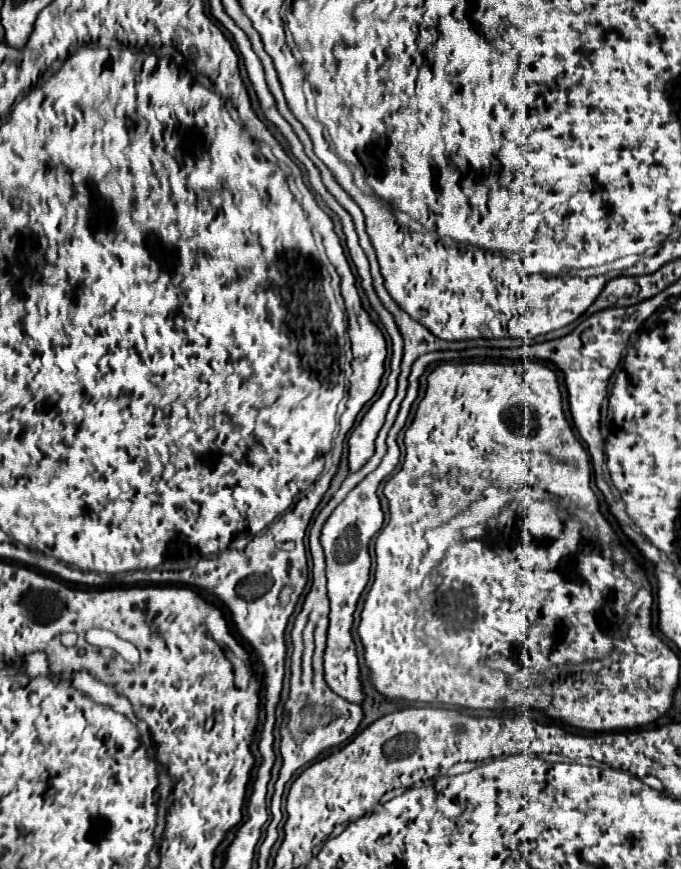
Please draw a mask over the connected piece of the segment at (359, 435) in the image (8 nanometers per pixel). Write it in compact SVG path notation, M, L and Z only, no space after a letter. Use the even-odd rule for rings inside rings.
M382 394L364 414L362 422L354 428L354 432L350 434L350 438L348 438L350 472L362 468L366 464L366 460L374 454L374 440L376 440L380 428L384 426L384 418L386 418L386 412L388 412L394 396L396 394Z

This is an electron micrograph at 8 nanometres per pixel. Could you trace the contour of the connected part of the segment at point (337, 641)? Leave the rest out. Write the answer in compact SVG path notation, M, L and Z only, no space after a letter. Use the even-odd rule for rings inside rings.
M430 352L430 354L420 356L414 362L410 378L408 378L408 394L400 406L398 418L396 418L396 422L388 434L388 440L386 440L388 442L386 456L382 458L380 466L372 474L368 474L368 478L364 478L364 482L360 482L360 486L356 486L356 490L352 490L352 494L348 494L348 498L344 498L344 502L332 512L332 516L326 520L326 524L322 528L320 542L322 542L324 554L326 554L326 578L328 578L328 598L330 598L330 628L328 628L328 644L326 644L326 654L324 654L324 678L336 694L340 694L342 698L348 698L350 702L356 702L356 704L362 704L366 700L366 694L364 694L362 680L360 680L360 664L358 664L356 642L352 636L352 626L354 626L356 604L358 604L360 594L364 592L364 588L368 584L368 576L370 576L368 544L370 544L370 538L384 524L384 512L382 512L380 498L376 492L378 492L380 482L400 462L400 448L396 444L396 436L406 424L412 402L418 398L420 376L428 368L428 364L450 362L450 360L454 360L454 356L458 356L458 352L456 354L454 352Z

